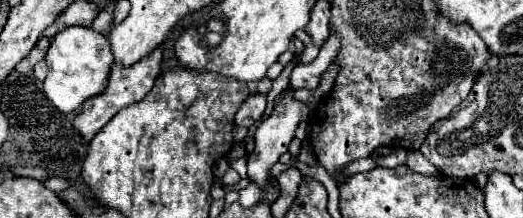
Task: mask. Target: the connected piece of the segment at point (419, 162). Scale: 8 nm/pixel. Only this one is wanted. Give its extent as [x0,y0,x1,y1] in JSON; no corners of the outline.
[407,150,439,174]

